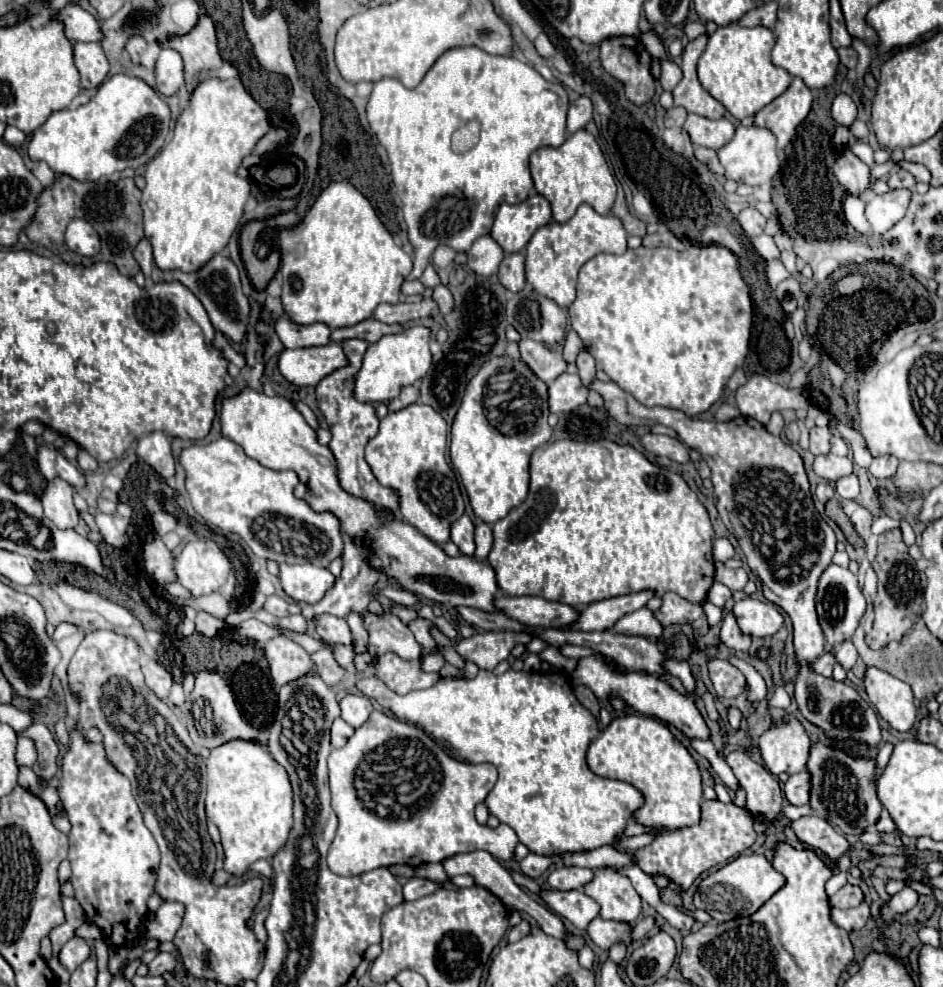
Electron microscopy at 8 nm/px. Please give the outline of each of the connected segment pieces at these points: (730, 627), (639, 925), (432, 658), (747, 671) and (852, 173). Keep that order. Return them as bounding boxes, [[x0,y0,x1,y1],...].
[[719,613,751,653],[633,915,655,941],[423,653,445,671],[729,655,767,701],[833,151,869,193]]

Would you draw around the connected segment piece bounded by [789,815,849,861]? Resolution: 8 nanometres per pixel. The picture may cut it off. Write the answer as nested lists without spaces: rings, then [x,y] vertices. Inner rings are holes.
[[[805,815],[797,821],[791,821],[789,827],[795,831],[801,843],[811,849],[821,849],[831,861],[839,861],[839,857],[849,849],[847,839],[817,815]]]

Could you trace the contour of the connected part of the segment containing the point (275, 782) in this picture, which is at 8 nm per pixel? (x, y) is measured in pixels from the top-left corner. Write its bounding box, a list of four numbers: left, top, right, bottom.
[207,741,293,877]

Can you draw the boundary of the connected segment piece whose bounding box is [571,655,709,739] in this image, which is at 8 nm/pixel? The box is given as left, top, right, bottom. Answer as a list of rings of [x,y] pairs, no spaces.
[[[597,655],[597,657],[585,657],[585,659],[579,659],[579,665],[577,665],[577,669],[573,671],[571,681],[572,677],[576,677],[576,682],[580,685],[587,685],[587,687],[591,687],[591,691],[595,693],[595,697],[597,697],[597,699],[603,699],[603,697],[609,697],[609,695],[619,695],[619,697],[623,697],[623,699],[627,701],[627,705],[629,705],[629,707],[633,707],[635,711],[639,711],[639,713],[643,713],[643,715],[657,717],[657,719],[661,719],[661,721],[665,721],[665,723],[669,723],[669,725],[677,727],[681,733],[685,733],[685,735],[689,735],[689,737],[709,739],[709,727],[705,725],[705,719],[701,717],[701,713],[697,711],[697,707],[693,705],[693,701],[691,701],[691,699],[687,699],[685,695],[677,693],[675,689],[671,689],[667,683],[659,681],[657,677],[639,675],[639,673],[635,673],[635,671],[631,671],[631,673],[627,673],[627,675],[621,675],[621,673],[617,673],[613,667],[609,667],[609,665],[603,661],[603,657],[601,657],[601,655]]]

